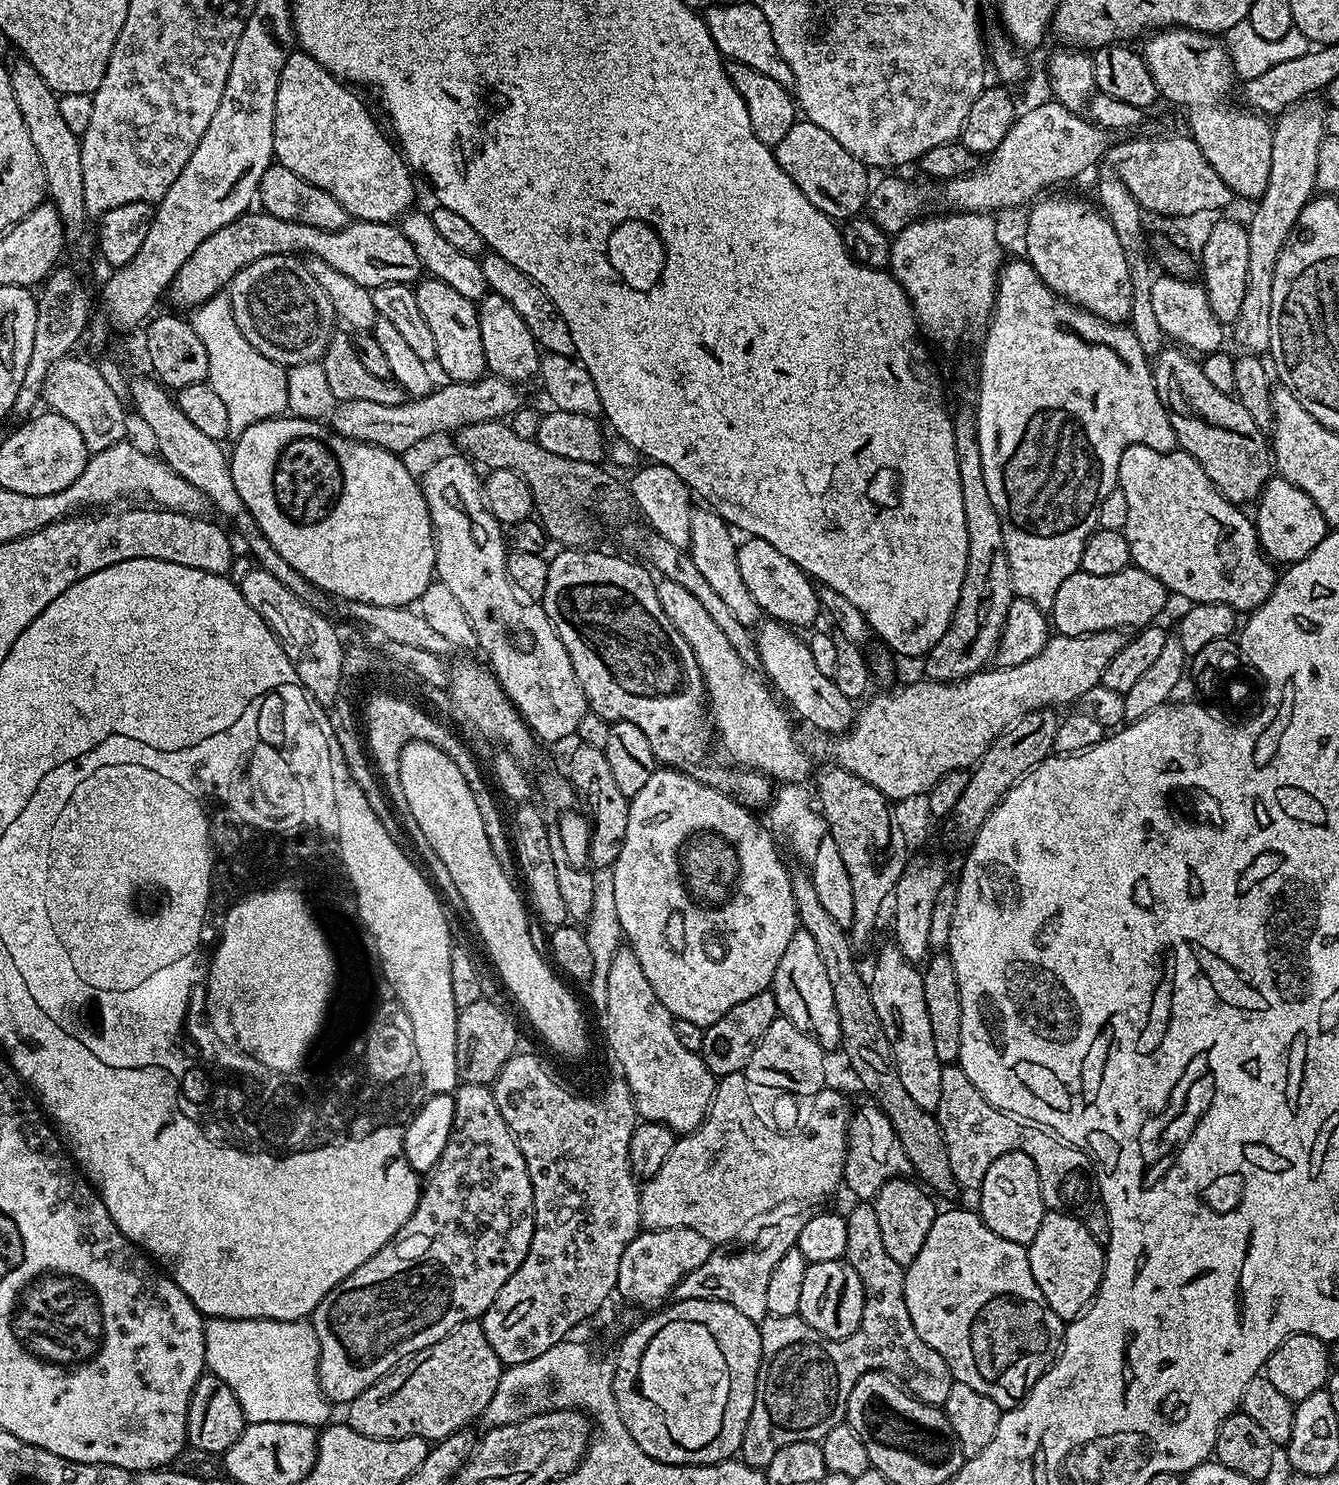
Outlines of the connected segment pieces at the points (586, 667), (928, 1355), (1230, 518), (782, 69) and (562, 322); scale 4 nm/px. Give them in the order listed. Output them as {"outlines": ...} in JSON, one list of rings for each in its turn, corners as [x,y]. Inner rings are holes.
{"outlines":[[[[564,548],[556,557],[551,557],[548,560],[546,594],[542,598],[543,610],[550,618],[558,638],[562,638],[566,654],[570,654],[574,674],[586,694],[589,709],[609,722],[634,722],[634,726],[646,734],[650,750],[654,750],[654,758],[661,765],[687,772],[694,779],[738,801],[744,808],[767,809],[774,797],[772,777],[739,766],[723,768],[720,764],[704,764],[708,756],[708,743],[714,740],[714,732],[706,715],[704,675],[700,673],[694,650],[686,638],[678,634],[674,622],[670,622],[662,610],[653,573],[643,563],[635,564],[624,556],[592,551],[596,550]]],[[[856,1202],[846,1212],[846,1254],[844,1259],[860,1274],[864,1287],[864,1309],[862,1322],[854,1334],[841,1340],[828,1340],[818,1330],[809,1326],[798,1314],[795,1316],[767,1315],[759,1321],[762,1338],[762,1358],[760,1373],[756,1383],[756,1401],[750,1414],[750,1422],[746,1426],[746,1434],[742,1438],[739,1455],[751,1468],[767,1469],[768,1464],[782,1450],[782,1446],[790,1446],[790,1442],[799,1440],[823,1440],[834,1426],[845,1423],[848,1415],[848,1399],[850,1390],[854,1390],[854,1382],[867,1372],[882,1372],[895,1378],[912,1395],[927,1404],[942,1406],[950,1395],[952,1371],[950,1366],[922,1338],[918,1338],[918,1330],[914,1330],[914,1322],[910,1322],[910,1310],[906,1310],[906,1294],[904,1293],[905,1265],[894,1262],[890,1253],[882,1243],[882,1230],[878,1227],[876,1205],[872,1202]]],[[[1131,444],[1118,462],[1118,474],[1116,478],[1122,494],[1126,494],[1127,517],[1123,533],[1126,542],[1130,546],[1132,564],[1137,568],[1146,570],[1146,574],[1154,574],[1154,578],[1158,578],[1158,582],[1166,585],[1169,593],[1176,595],[1177,592],[1178,595],[1185,596],[1188,602],[1192,604],[1225,604],[1236,609],[1237,613],[1240,614],[1251,613],[1252,609],[1257,608],[1272,593],[1272,588],[1276,585],[1278,579],[1278,572],[1275,572],[1274,569],[1276,568],[1270,563],[1268,556],[1261,551],[1255,523],[1250,519],[1249,513],[1248,516],[1244,513],[1247,511],[1241,510],[1237,505],[1230,503],[1212,485],[1210,478],[1206,474],[1206,470],[1202,470],[1202,466],[1198,466],[1198,462],[1189,452],[1183,450],[1159,452],[1158,450],[1154,450],[1150,444]]],[[[742,2],[738,6],[722,6],[717,3],[707,9],[706,23],[721,56],[754,66],[754,70],[766,74],[766,78],[774,78],[778,86],[792,88],[794,74],[790,74],[790,66],[786,66],[782,54],[778,54],[778,46],[774,46],[770,22],[766,22],[766,14],[759,3]]],[[[491,250],[485,251],[479,257],[479,262],[482,266],[482,278],[486,278],[489,289],[506,298],[506,302],[510,302],[510,306],[518,310],[522,322],[526,322],[530,334],[534,334],[536,343],[545,353],[553,352],[563,356],[572,356],[575,353],[576,347],[570,338],[570,326],[566,318],[562,318],[552,299],[544,293],[543,288],[538,287],[526,274],[522,274],[522,270],[514,266],[514,262],[506,262],[502,254]]]]}

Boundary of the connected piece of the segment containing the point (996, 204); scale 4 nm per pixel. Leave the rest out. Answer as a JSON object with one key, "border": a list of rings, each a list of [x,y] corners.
{"border":[[[1055,102],[1036,104],[1029,112],[1021,111],[1017,115],[1006,138],[1002,138],[1000,145],[983,161],[982,166],[970,175],[945,180],[939,186],[924,184],[921,188],[908,180],[899,180],[896,177],[899,175],[885,175],[888,177],[881,184],[873,183],[868,189],[866,215],[869,220],[882,226],[884,232],[895,234],[921,219],[922,213],[928,214],[933,210],[940,214],[996,214],[999,208],[1016,208],[1024,203],[1027,205],[1041,195],[1039,192],[1043,188],[1051,184],[1064,184],[1082,175],[1087,168],[1094,167],[1099,160],[1101,163],[1107,157],[1109,147],[1109,133],[1080,112],[1072,112]]]}

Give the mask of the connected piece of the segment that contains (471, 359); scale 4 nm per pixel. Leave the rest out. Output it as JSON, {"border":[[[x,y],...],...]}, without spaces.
{"border":[[[424,278],[415,285],[418,310],[426,318],[426,326],[434,333],[435,363],[445,372],[449,381],[469,384],[482,379],[488,372],[486,354],[482,350],[482,330],[478,326],[478,308],[473,301],[462,298],[454,286],[435,278]]]}

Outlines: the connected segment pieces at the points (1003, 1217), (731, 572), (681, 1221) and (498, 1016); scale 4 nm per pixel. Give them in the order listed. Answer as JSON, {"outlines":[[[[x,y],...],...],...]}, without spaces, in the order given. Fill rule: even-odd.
{"outlines":[[[[1011,1152],[1002,1154],[1002,1158],[994,1158],[990,1170],[986,1170],[986,1178],[982,1178],[978,1195],[980,1219],[998,1234],[998,1238],[1025,1246],[1034,1242],[1034,1234],[1038,1234],[1038,1226],[1042,1226],[1046,1209],[1042,1202],[1042,1186],[1038,1182],[1038,1166],[1034,1166],[1027,1154]]],[[[707,506],[697,507],[690,518],[690,542],[686,551],[692,556],[699,572],[710,582],[712,589],[715,589],[715,593],[731,607],[735,617],[747,626],[756,626],[761,623],[762,613],[758,602],[754,602],[754,594],[750,594],[750,590],[746,590],[742,582],[742,573],[738,570],[736,557],[738,540],[732,535],[733,529],[725,524],[717,512]]],[[[735,1072],[729,1076],[719,1077],[716,1092],[712,1095],[712,1104],[708,1107],[708,1117],[703,1124],[700,1124],[692,1132],[683,1133],[677,1139],[676,1145],[670,1151],[670,1156],[666,1162],[662,1163],[662,1168],[656,1174],[646,1180],[646,1183],[640,1190],[640,1222],[645,1229],[654,1232],[665,1232],[667,1228],[693,1228],[702,1238],[706,1238],[713,1246],[724,1246],[727,1240],[732,1240],[741,1235],[745,1226],[754,1218],[762,1214],[779,1209],[787,1200],[816,1200],[819,1196],[828,1196],[837,1187],[841,1187],[844,1178],[844,1163],[846,1162],[846,1150],[848,1149],[848,1122],[850,1119],[850,1104],[840,1092],[835,1092],[832,1086],[825,1086],[820,1092],[812,1096],[799,1097],[791,1106],[792,1128],[780,1128],[774,1126],[772,1122],[764,1122],[760,1114],[754,1108],[754,1102],[751,1101],[751,1087],[754,1084],[750,1078],[746,1078],[743,1072]]],[[[481,999],[457,1011],[456,1061],[458,1077],[463,1083],[491,1085],[504,1063],[517,1051],[516,1024],[502,1008],[499,1003]]]]}

